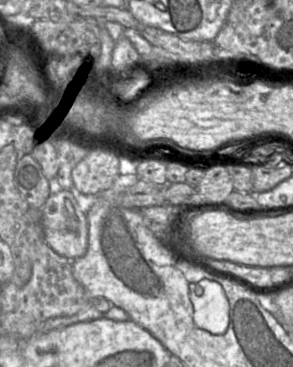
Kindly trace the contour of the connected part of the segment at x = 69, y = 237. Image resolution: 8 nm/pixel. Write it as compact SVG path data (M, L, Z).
M71 191L51 194L40 211L44 241L53 251L70 261L86 253L87 218Z

